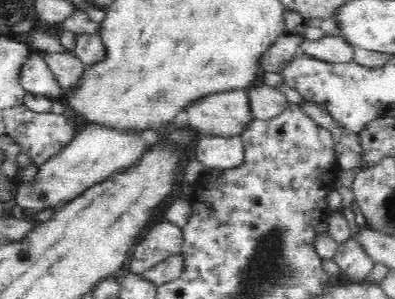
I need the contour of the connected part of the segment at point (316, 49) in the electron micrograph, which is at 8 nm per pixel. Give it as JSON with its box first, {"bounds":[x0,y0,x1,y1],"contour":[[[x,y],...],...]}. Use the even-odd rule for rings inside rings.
{"bounds":[300,35,353,63],"contour":[[[324,35],[317,40],[305,39],[300,51],[325,63],[349,63],[353,61],[353,46],[343,35]]]}

